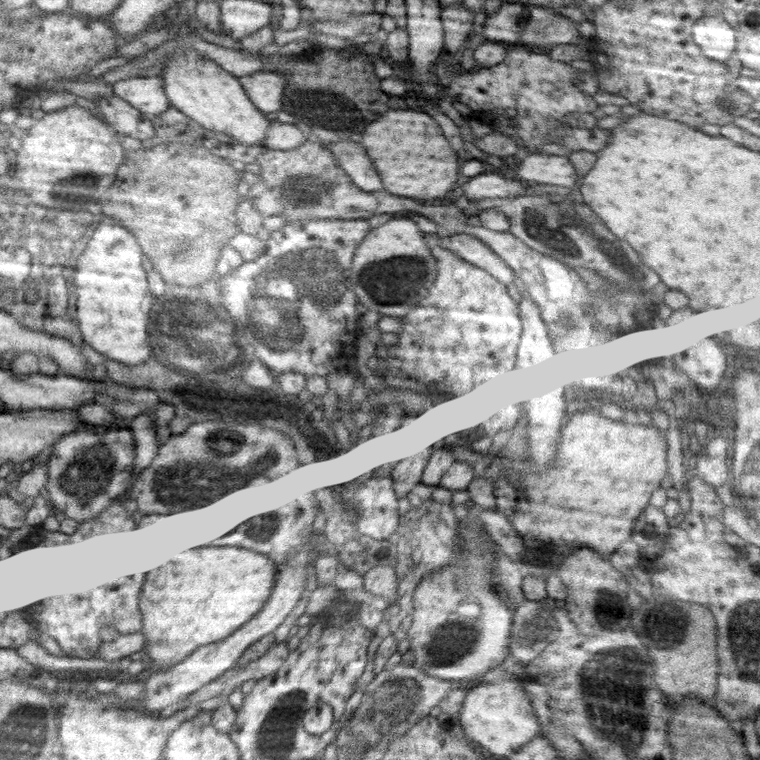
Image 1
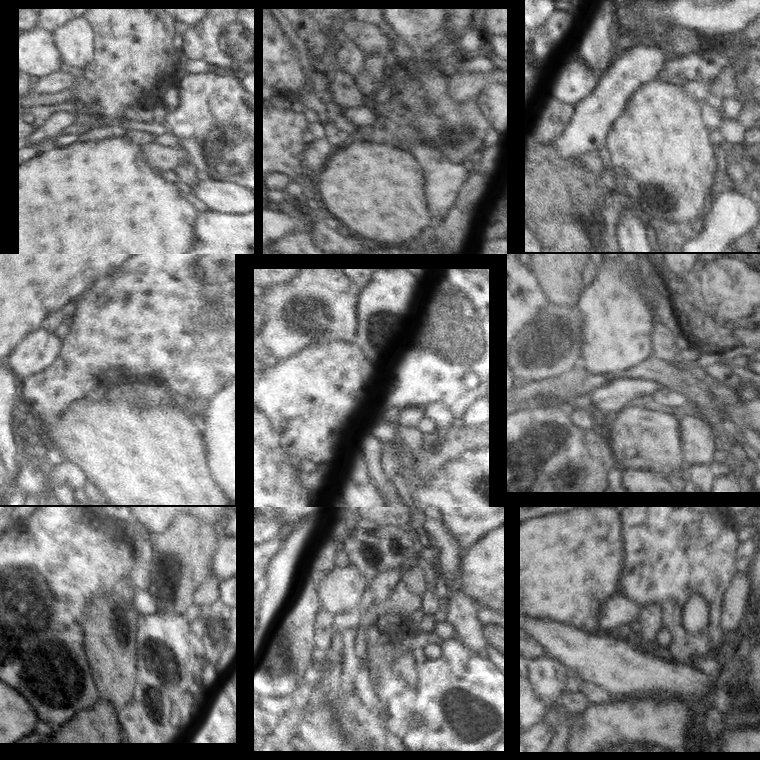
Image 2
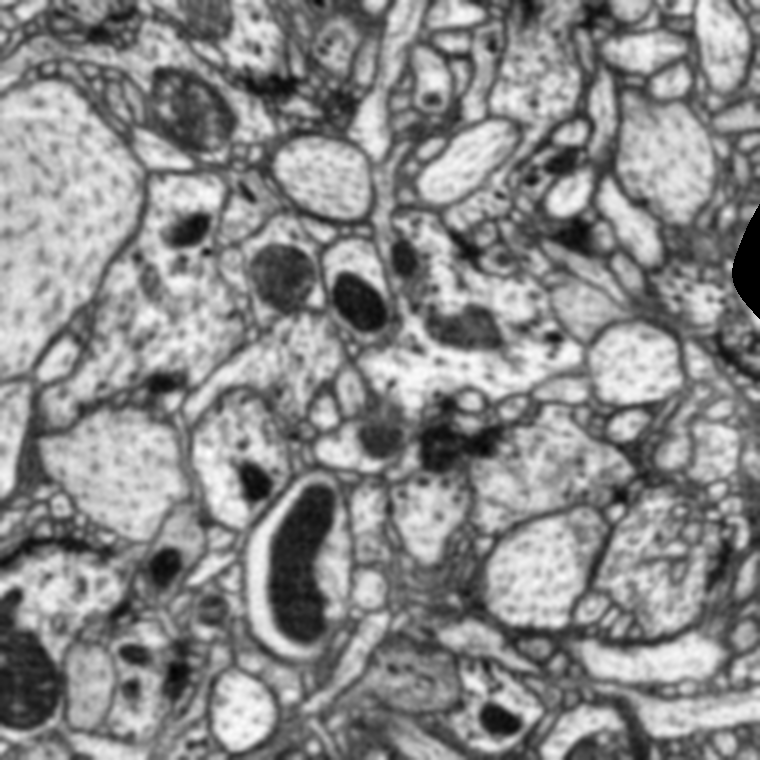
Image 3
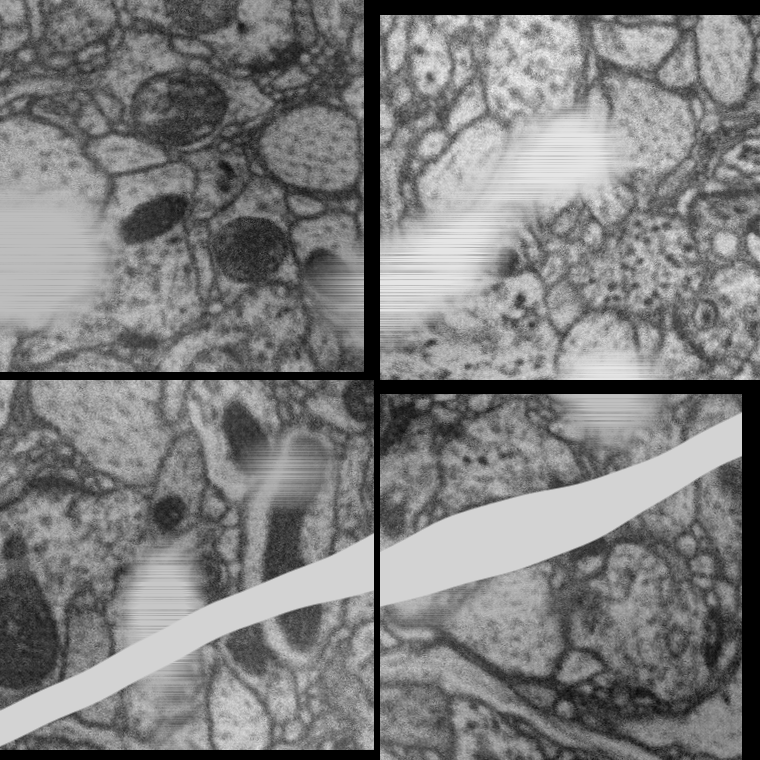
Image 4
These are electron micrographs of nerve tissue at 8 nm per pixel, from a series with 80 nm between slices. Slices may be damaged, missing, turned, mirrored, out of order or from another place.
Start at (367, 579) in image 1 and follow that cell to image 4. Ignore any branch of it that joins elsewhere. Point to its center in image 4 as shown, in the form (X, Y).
(365, 603)

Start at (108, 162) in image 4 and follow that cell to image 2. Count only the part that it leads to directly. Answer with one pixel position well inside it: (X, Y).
(222, 196)

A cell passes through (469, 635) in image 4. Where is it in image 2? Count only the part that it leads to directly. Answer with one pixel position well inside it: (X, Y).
(560, 567)

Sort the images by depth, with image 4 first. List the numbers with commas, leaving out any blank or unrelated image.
4, 3, 2, 1

